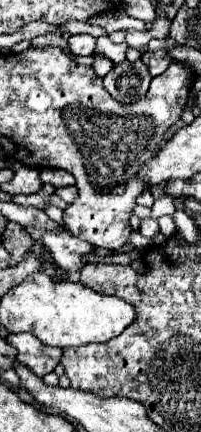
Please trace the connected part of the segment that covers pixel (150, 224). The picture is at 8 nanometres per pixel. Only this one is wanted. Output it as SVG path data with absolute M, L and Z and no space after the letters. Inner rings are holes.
M149 217L142 220L139 231L146 238L153 239L160 229L157 220Z

